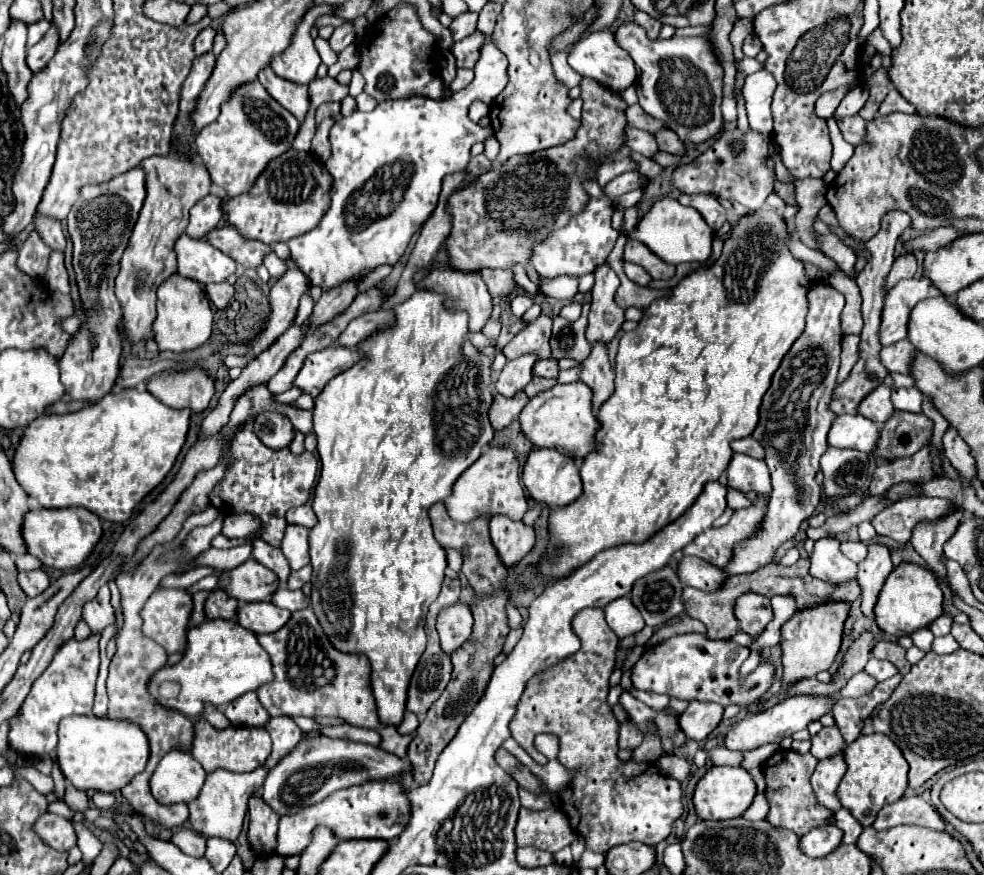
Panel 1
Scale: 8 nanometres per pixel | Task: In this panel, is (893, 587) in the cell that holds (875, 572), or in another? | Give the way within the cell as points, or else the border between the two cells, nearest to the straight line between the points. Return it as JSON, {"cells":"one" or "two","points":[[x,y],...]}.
{"cells":"two","points":[[874,618],[873,609],[876,600],[878,599],[878,594],[880,593],[880,590],[882,589],[884,582],[887,580],[888,574],[895,568]]}

